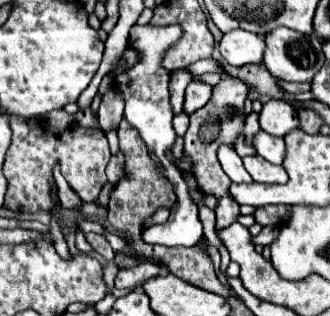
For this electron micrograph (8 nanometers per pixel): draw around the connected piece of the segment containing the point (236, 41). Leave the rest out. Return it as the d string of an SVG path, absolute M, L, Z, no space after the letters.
M233 29L221 37L219 51L225 63L233 67L241 67L249 63L261 63L261 55L265 51L263 45L265 41L259 35L253 35L241 29Z

